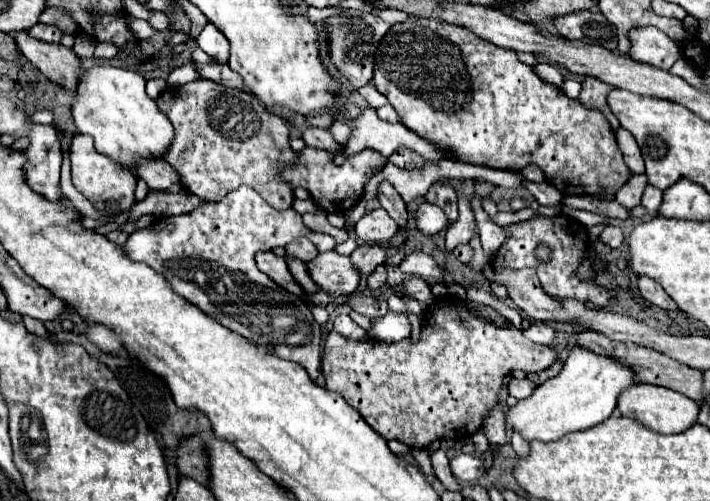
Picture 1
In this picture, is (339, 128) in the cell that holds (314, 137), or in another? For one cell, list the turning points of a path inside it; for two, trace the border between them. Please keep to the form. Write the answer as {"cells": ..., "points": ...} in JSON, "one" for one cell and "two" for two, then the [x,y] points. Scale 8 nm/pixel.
{"cells":"two","points":[[327,129],[328,132],[336,139],[336,142],[339,142],[341,144],[342,148]]}

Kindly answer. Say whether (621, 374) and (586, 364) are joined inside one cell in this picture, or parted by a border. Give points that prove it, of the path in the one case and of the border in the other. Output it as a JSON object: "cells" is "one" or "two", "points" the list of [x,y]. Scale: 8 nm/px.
{"cells":"one","points":[[612,370]]}

